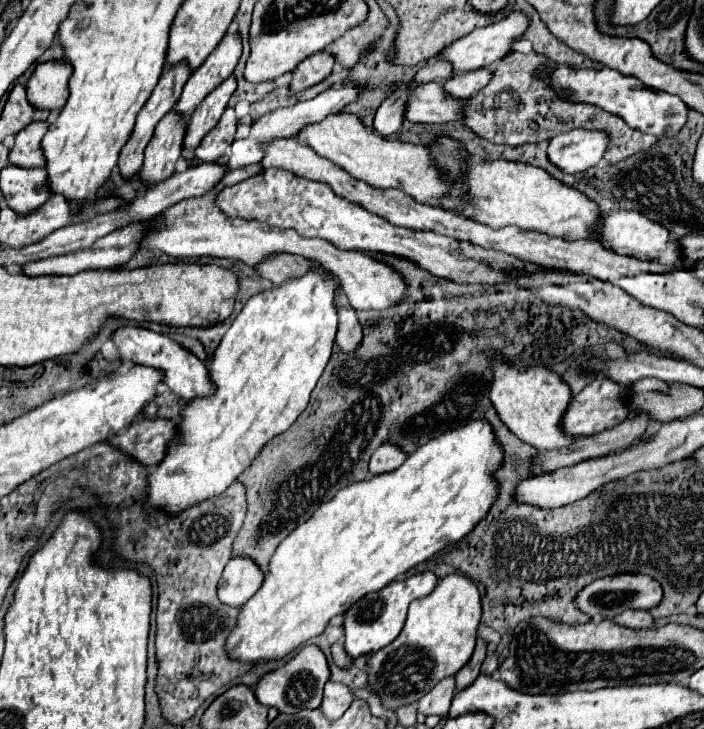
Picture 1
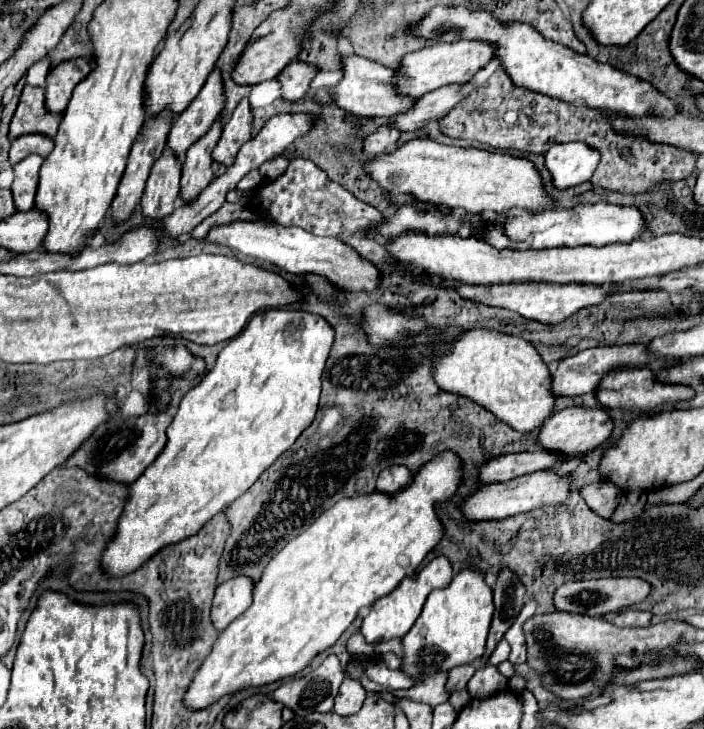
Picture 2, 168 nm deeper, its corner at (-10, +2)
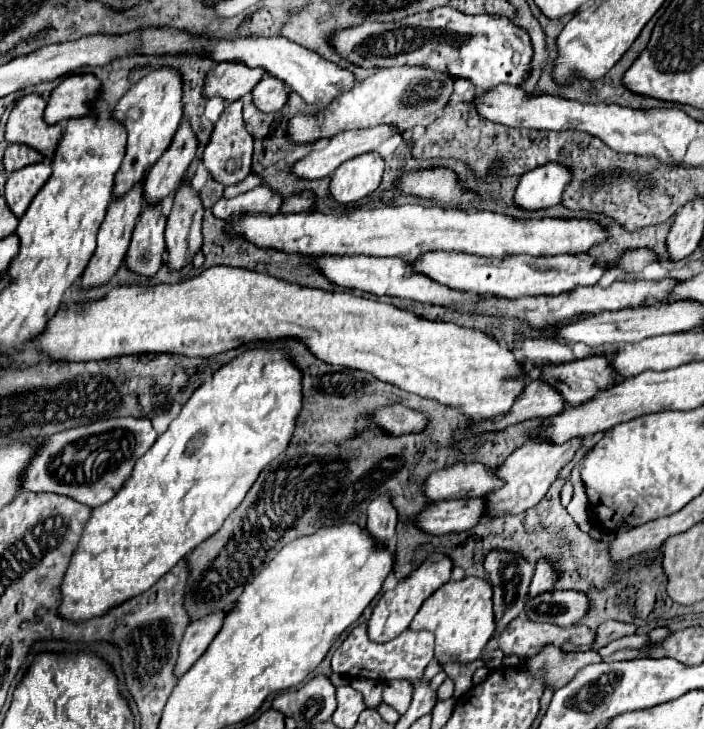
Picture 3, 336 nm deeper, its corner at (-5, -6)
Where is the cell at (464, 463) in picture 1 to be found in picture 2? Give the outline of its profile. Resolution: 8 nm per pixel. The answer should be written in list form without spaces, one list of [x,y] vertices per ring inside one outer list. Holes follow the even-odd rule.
[[[445,451],[443,455],[439,455],[439,459],[433,459],[431,463],[427,463],[427,467],[423,467],[423,471],[419,471],[419,475],[415,475],[415,479],[411,481],[409,487],[405,487],[405,491],[401,493],[395,493],[395,495],[383,495],[379,491],[371,493],[371,495],[357,495],[355,499],[343,499],[339,503],[335,503],[335,507],[327,509],[309,529],[305,529],[301,535],[297,535],[295,539],[291,539],[273,559],[271,563],[265,567],[261,579],[255,583],[253,587],[253,603],[251,607],[239,617],[235,619],[235,623],[231,623],[227,627],[227,631],[221,631],[211,653],[205,657],[205,661],[201,663],[201,667],[197,669],[191,685],[187,687],[185,695],[183,695],[183,705],[191,711],[201,711],[201,709],[207,709],[211,707],[213,703],[217,703],[221,697],[225,695],[235,695],[243,689],[249,689],[249,687],[261,687],[261,685],[269,685],[269,683],[275,683],[279,679],[285,679],[285,677],[293,677],[297,673],[301,673],[305,667],[311,665],[311,661],[323,653],[325,649],[329,649],[331,645],[335,645],[335,641],[343,635],[343,631],[355,621],[357,613],[361,607],[367,607],[367,605],[373,605],[377,599],[385,597],[387,593],[391,593],[399,583],[401,579],[407,577],[407,573],[415,573],[415,569],[419,567],[419,563],[425,559],[425,555],[439,543],[439,539],[443,537],[443,529],[439,527],[439,519],[435,515],[435,503],[439,501],[445,501],[449,497],[453,497],[453,493],[457,491],[459,487],[459,481],[461,481],[461,461],[459,457],[455,457],[451,451]]]

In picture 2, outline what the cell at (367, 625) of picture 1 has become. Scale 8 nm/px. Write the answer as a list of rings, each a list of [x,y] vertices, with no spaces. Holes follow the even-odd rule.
[[[439,555],[435,557],[429,565],[425,565],[415,577],[407,577],[399,583],[399,587],[395,587],[395,591],[391,591],[389,595],[381,597],[379,601],[375,601],[375,605],[371,607],[371,613],[363,619],[363,625],[361,625],[361,633],[367,641],[371,643],[377,643],[377,641],[387,641],[387,639],[393,639],[393,637],[403,637],[411,627],[413,623],[417,621],[421,609],[423,609],[423,603],[427,599],[427,595],[433,591],[433,589],[443,589],[451,583],[453,579],[453,571],[451,571],[451,563],[445,555]]]

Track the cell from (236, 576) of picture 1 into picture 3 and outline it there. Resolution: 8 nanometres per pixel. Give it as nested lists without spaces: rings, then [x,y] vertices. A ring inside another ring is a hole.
[[[216,611],[216,613],[210,613],[208,617],[202,617],[188,625],[184,639],[180,643],[180,657],[178,657],[178,663],[174,669],[176,675],[186,673],[190,669],[190,665],[194,665],[200,659],[200,655],[208,649],[212,639],[222,629],[224,617],[226,617],[224,611]]]

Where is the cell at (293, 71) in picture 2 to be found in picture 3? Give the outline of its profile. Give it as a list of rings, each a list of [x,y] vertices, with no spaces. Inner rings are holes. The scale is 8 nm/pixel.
[[[266,75],[254,89],[252,89],[252,97],[254,103],[260,111],[264,113],[276,113],[280,111],[286,101],[288,101],[288,91],[282,87],[282,83],[278,83],[278,79],[274,79],[272,75]]]

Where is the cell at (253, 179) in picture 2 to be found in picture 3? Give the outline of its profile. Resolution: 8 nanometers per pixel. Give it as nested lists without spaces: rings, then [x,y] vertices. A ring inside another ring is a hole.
[[[242,99],[230,103],[226,107],[226,111],[222,113],[220,121],[214,125],[212,137],[204,149],[204,157],[202,163],[204,167],[210,171],[210,175],[222,183],[222,185],[236,185],[240,181],[244,181],[250,175],[250,163],[252,163],[252,145],[254,139],[246,129],[246,123],[242,119]]]

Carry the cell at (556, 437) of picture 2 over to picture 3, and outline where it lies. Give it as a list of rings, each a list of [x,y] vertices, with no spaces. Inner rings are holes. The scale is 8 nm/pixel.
[[[540,437],[526,441],[504,461],[504,465],[498,467],[496,473],[506,481],[506,485],[486,495],[486,513],[506,515],[506,513],[522,513],[534,507],[548,493],[550,485],[560,477],[560,471],[574,459],[580,447],[582,447],[582,437],[574,437],[562,445],[554,445]]]

